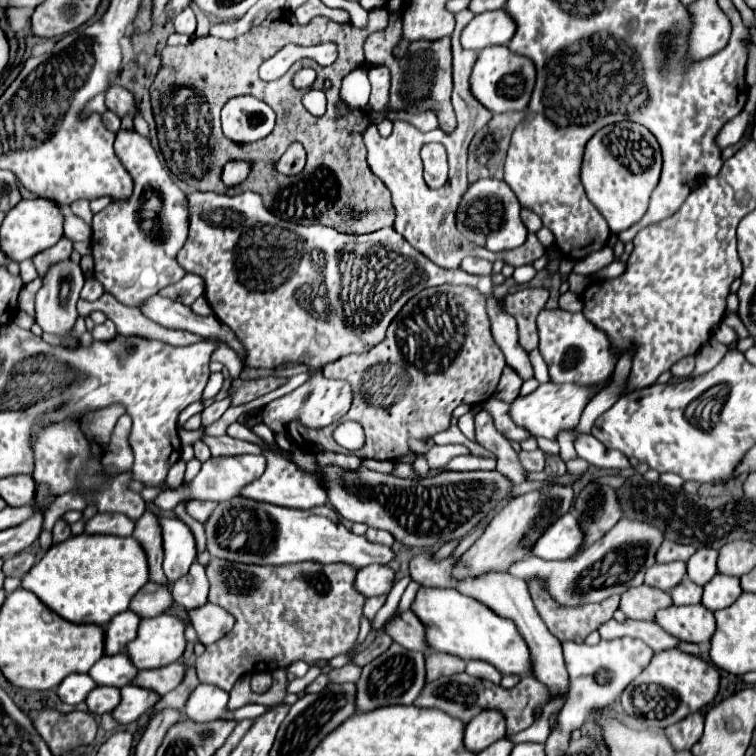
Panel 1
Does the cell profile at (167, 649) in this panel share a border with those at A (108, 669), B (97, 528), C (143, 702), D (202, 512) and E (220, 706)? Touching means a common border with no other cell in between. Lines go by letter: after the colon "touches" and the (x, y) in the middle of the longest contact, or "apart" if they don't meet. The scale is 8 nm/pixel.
A: touches (130, 660)
B: apart
C: apart
D: apart
E: apart

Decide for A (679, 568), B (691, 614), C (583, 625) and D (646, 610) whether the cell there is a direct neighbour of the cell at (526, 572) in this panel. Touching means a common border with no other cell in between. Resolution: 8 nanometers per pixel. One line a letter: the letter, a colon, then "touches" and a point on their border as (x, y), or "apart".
A: touches (646, 571)
B: apart
C: touches (567, 605)
D: touches (631, 587)

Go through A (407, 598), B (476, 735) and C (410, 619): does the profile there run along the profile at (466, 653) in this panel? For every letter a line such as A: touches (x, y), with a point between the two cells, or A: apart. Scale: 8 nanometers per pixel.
A: touches (414, 596)
B: apart
C: touches (424, 628)

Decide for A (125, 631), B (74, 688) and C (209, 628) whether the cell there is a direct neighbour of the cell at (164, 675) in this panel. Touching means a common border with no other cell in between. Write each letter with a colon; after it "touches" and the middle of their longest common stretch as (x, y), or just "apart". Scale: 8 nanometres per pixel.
A: apart
B: apart
C: apart

